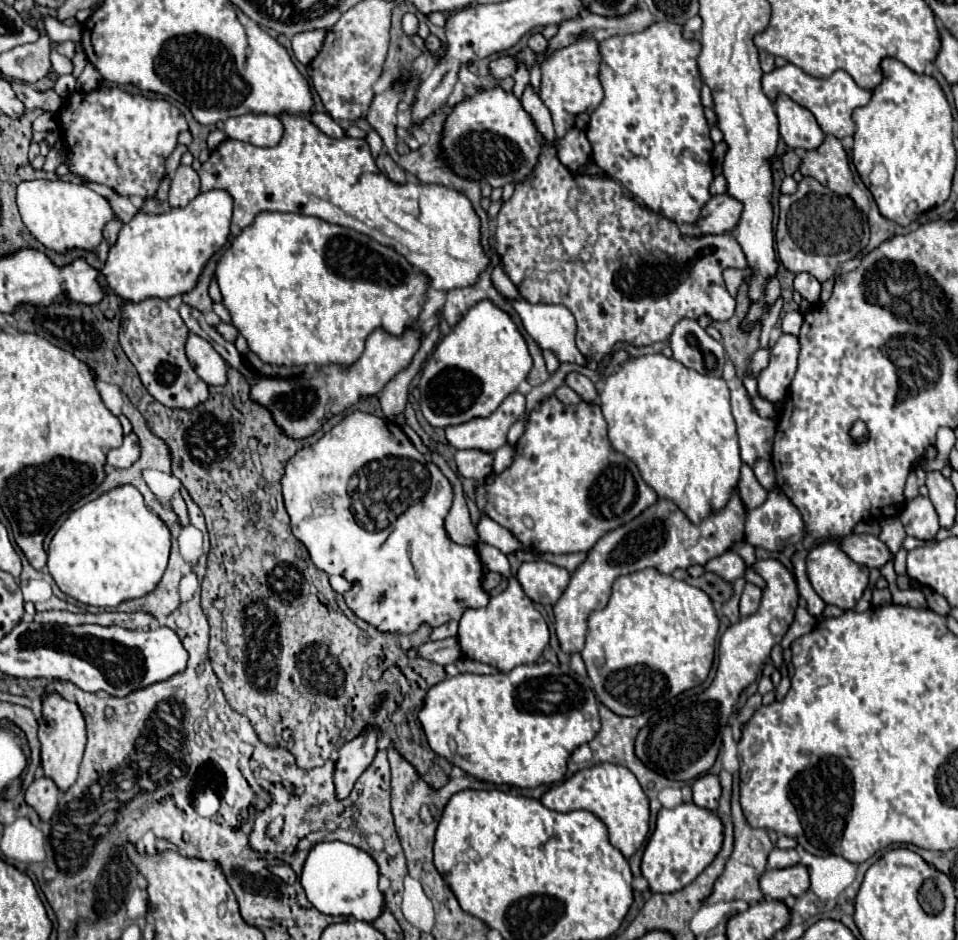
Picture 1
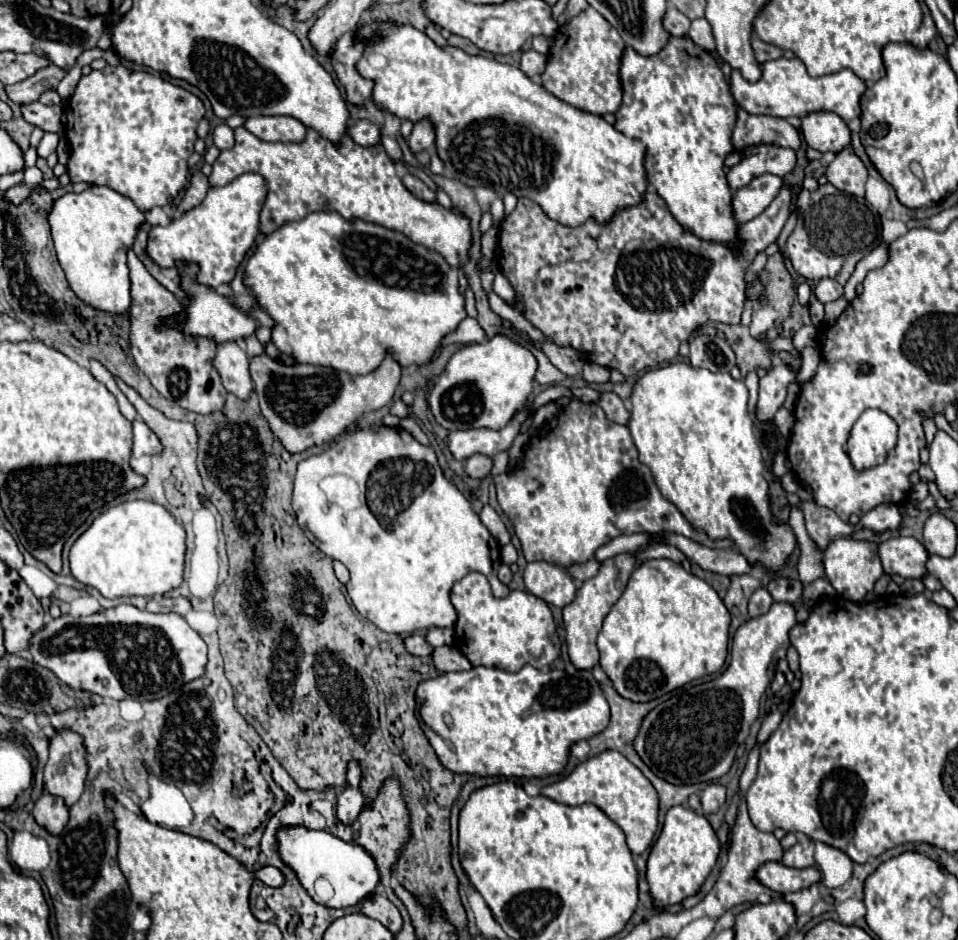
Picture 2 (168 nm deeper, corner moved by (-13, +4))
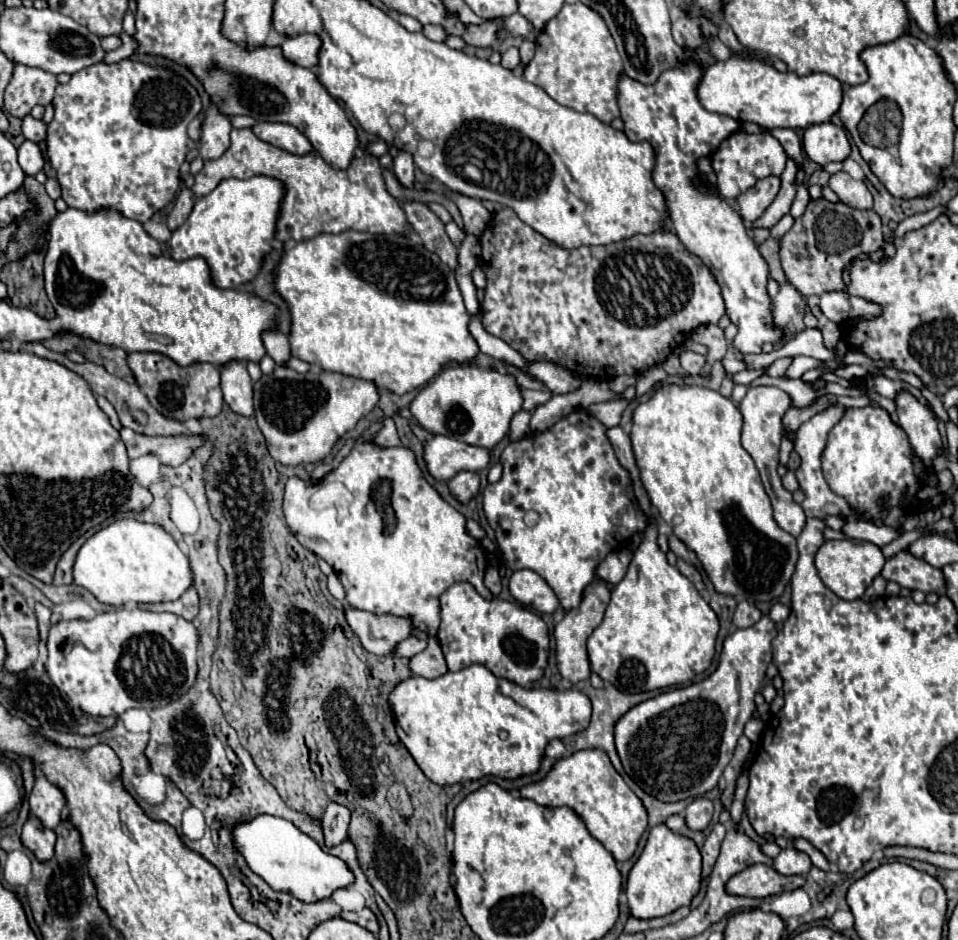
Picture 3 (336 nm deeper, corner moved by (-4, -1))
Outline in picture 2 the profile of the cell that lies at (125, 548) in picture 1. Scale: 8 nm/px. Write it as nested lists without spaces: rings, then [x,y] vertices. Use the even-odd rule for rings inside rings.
[[[134,500],[122,502],[120,506],[110,508],[100,514],[92,526],[74,542],[70,550],[70,568],[72,576],[96,590],[104,598],[120,598],[120,596],[162,596],[182,584],[184,578],[184,556],[186,556],[186,532],[180,522],[160,504]]]

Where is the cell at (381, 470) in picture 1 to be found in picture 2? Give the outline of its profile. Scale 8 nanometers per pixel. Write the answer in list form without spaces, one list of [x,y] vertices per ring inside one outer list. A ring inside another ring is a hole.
[[[362,428],[356,430],[352,436],[336,442],[334,446],[330,446],[328,450],[324,450],[318,456],[310,456],[306,460],[302,460],[298,464],[296,470],[296,478],[294,478],[294,498],[292,498],[292,508],[296,512],[298,524],[302,530],[310,532],[316,538],[316,546],[330,558],[340,560],[342,564],[346,564],[346,568],[350,570],[350,582],[346,584],[348,596],[352,600],[352,604],[356,606],[356,610],[368,618],[370,622],[374,622],[380,630],[384,632],[396,632],[396,634],[410,634],[412,630],[420,630],[420,628],[452,628],[456,622],[456,610],[452,610],[452,602],[450,602],[450,590],[454,586],[454,582],[458,582],[460,578],[464,578],[468,572],[482,572],[494,590],[496,598],[504,598],[504,584],[496,578],[494,574],[494,564],[500,564],[498,558],[498,544],[492,538],[492,534],[482,526],[478,514],[474,512],[472,504],[468,502],[468,498],[450,482],[444,478],[436,454],[430,446],[422,446],[420,442],[416,442],[406,430],[402,428],[380,428],[378,432],[372,432],[370,428]]]

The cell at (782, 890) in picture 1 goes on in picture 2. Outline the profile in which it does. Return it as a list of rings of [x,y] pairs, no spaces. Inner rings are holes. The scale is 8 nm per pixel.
[[[766,862],[756,870],[756,880],[774,892],[788,894],[820,882],[820,872],[814,866],[798,870],[798,868],[788,868],[780,862]]]

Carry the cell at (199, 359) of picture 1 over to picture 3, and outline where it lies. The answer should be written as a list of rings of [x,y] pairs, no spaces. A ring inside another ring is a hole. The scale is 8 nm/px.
[[[227,361],[219,367],[225,403],[239,415],[253,415],[253,383],[243,361]]]

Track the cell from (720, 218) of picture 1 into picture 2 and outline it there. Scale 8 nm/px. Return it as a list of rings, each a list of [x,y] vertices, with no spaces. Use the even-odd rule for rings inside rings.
[[[764,174],[760,178],[754,178],[748,186],[740,188],[734,194],[734,216],[740,224],[750,222],[758,214],[762,214],[770,202],[776,198],[776,194],[782,188],[782,178],[774,174]]]

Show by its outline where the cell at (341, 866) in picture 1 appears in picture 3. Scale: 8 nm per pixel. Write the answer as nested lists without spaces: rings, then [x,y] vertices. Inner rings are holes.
[[[259,815],[251,823],[241,823],[233,827],[235,849],[245,857],[247,865],[261,875],[275,891],[289,893],[305,903],[325,901],[337,889],[345,889],[355,881],[355,875],[343,863],[343,859],[323,851],[317,841],[299,831],[291,821]]]

